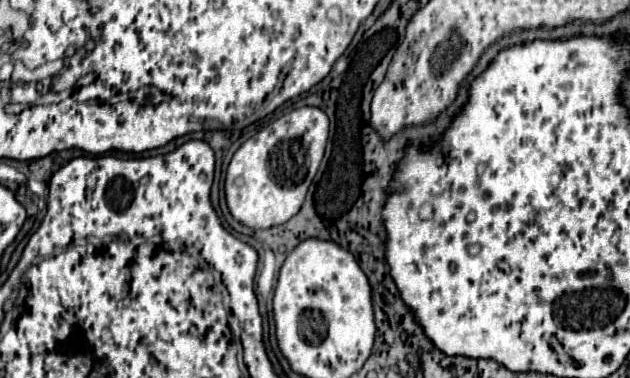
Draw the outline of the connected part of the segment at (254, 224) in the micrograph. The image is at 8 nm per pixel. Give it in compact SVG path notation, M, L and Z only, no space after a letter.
M312 106L286 112L248 138L232 156L226 172L226 202L232 216L250 228L272 228L296 216L324 156L326 140L328 116Z

